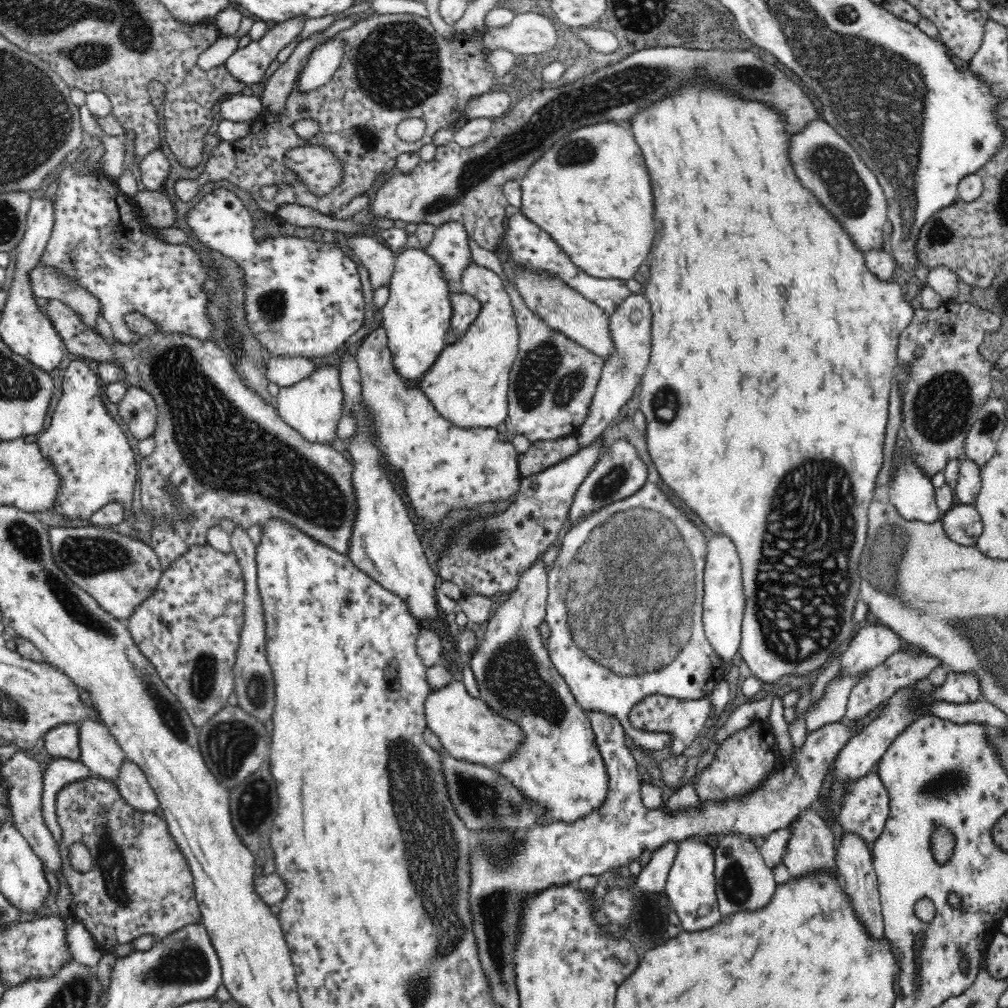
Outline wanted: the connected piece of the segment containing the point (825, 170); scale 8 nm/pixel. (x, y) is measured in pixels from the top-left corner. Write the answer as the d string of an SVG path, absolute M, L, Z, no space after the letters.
M815 120L805 126L806 130L800 134L793 134L790 138L790 160L794 162L794 170L798 178L804 182L806 188L810 188L824 208L842 223L854 244L862 251L874 246L882 245L882 226L888 221L887 198L880 186L878 177L860 160L860 156L854 152L854 148L840 136L832 126L828 126L824 120Z

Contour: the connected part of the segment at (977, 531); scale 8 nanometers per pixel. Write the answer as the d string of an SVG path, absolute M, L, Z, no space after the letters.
M973 504L956 505L948 509L941 523L946 537L962 546L976 545L984 530L982 517Z

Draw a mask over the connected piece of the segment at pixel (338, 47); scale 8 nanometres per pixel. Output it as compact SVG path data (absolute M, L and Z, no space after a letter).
M327 39L314 47L301 69L297 80L299 88L310 94L318 86L327 83L340 66L343 56L344 43L336 39Z

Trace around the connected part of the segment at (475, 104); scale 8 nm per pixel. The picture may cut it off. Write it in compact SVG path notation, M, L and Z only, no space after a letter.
M503 89L484 93L468 101L462 114L462 120L474 118L498 118L510 110L510 94Z

